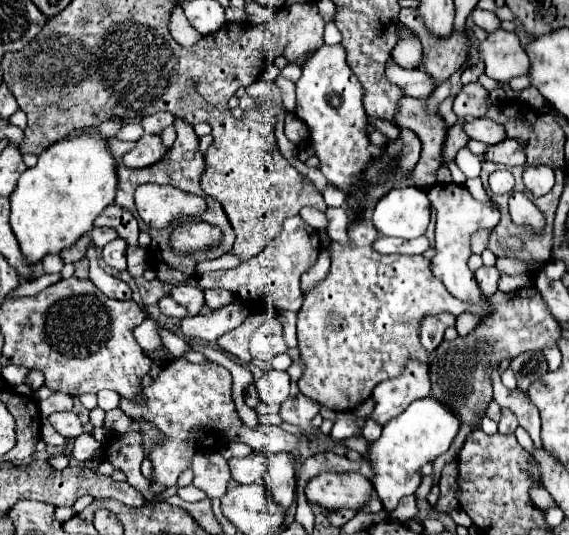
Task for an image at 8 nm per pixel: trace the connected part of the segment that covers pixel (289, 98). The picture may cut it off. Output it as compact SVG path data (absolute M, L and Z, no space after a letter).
M284 77L276 79L276 85L282 89L282 97L284 97L284 107L288 113L294 113L296 109L296 91L294 91L294 83L286 81Z

